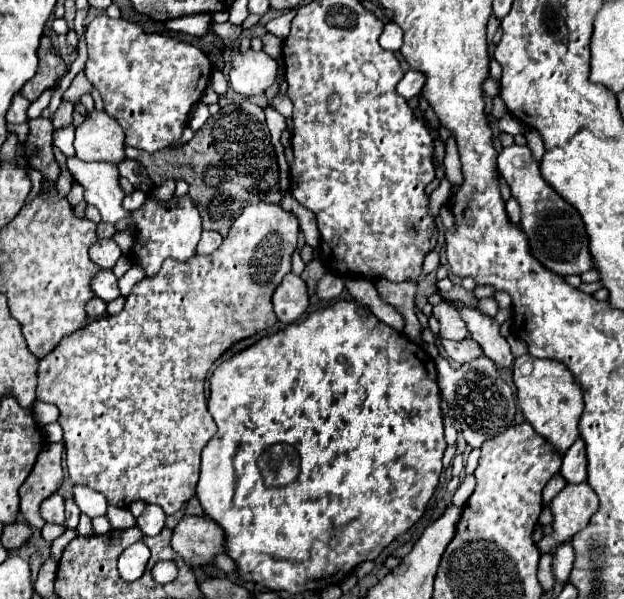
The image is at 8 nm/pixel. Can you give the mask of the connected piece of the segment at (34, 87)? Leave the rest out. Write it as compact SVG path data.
M42 36L42 40L40 40L38 60L40 60L40 64L38 64L36 76L34 76L32 80L28 80L28 82L22 86L22 90L20 90L20 94L22 94L24 98L28 98L30 102L34 102L44 90L48 90L48 88L52 88L54 84L58 84L58 80L60 80L60 78L64 76L64 72L66 72L66 64L64 64L64 60L58 56L58 52L54 50L54 46L52 46L52 42L50 42L48 36Z

